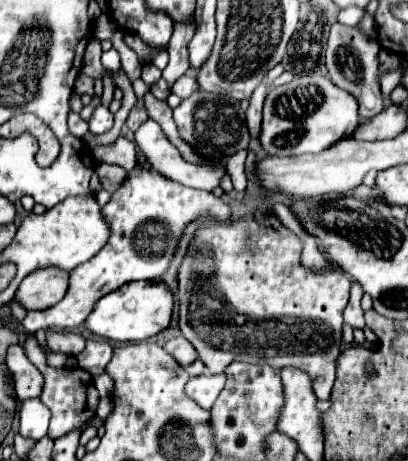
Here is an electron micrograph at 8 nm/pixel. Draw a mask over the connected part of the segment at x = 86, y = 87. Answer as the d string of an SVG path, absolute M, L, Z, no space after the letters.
M80 73L75 80L74 92L79 95L88 94L93 97L95 95L94 79Z

